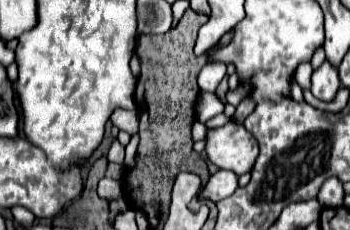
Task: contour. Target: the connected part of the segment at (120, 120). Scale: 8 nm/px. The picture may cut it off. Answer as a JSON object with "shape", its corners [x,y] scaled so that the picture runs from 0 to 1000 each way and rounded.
{"shape":[[[329,474],[317,500],[323,543],[334,543],[346,570],[363,570],[369,587],[397,578],[397,509],[391,483],[363,483],[363,474]]]}

